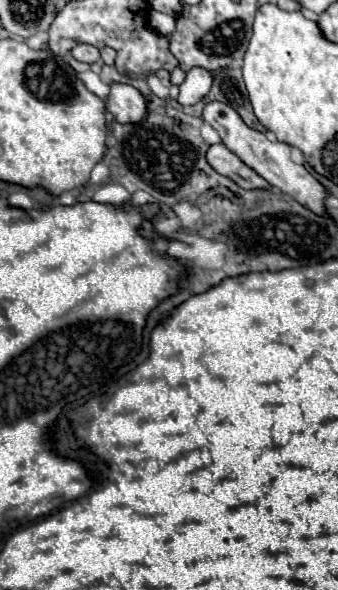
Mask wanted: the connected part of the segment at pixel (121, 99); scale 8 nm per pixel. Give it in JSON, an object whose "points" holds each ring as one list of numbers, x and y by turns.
{"points":[[111,82,105,108,109,114,113,114,117,122,127,124,133,120,141,120,141,116,145,116,145,98,139,90,135,90,129,84]]}

